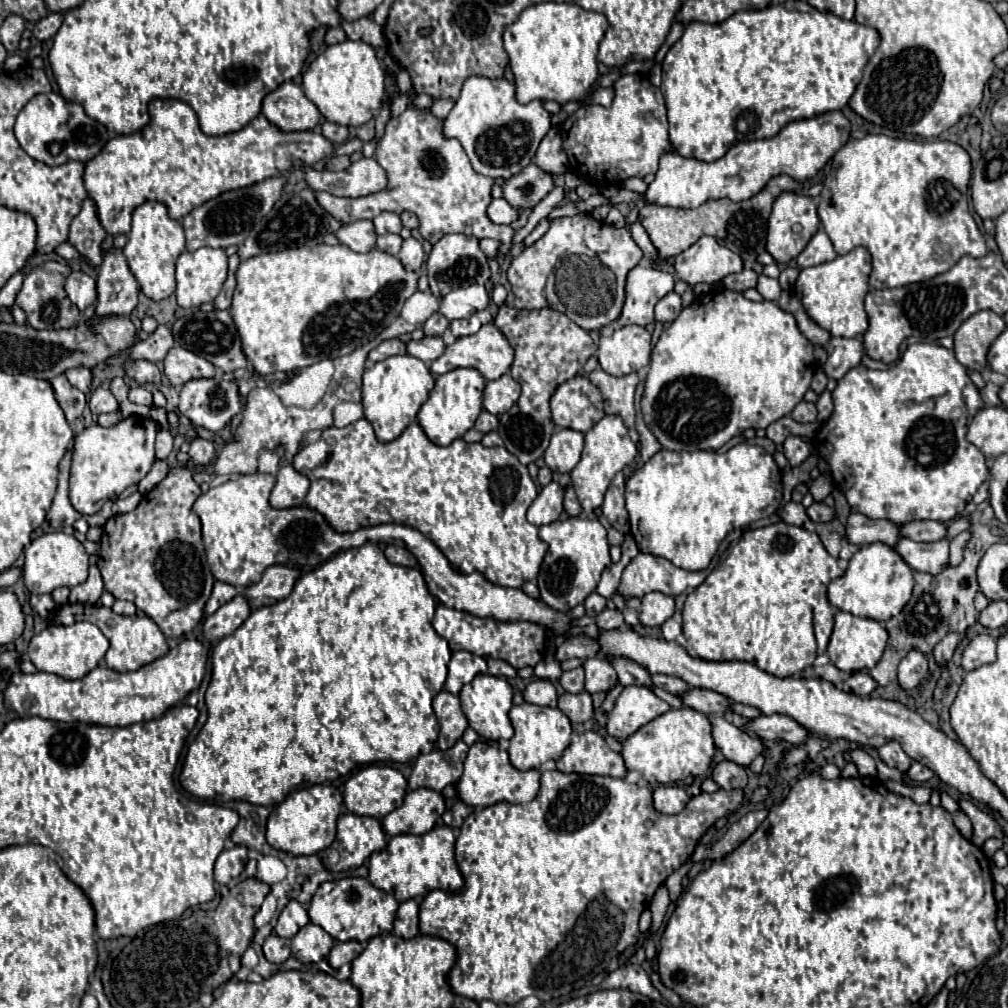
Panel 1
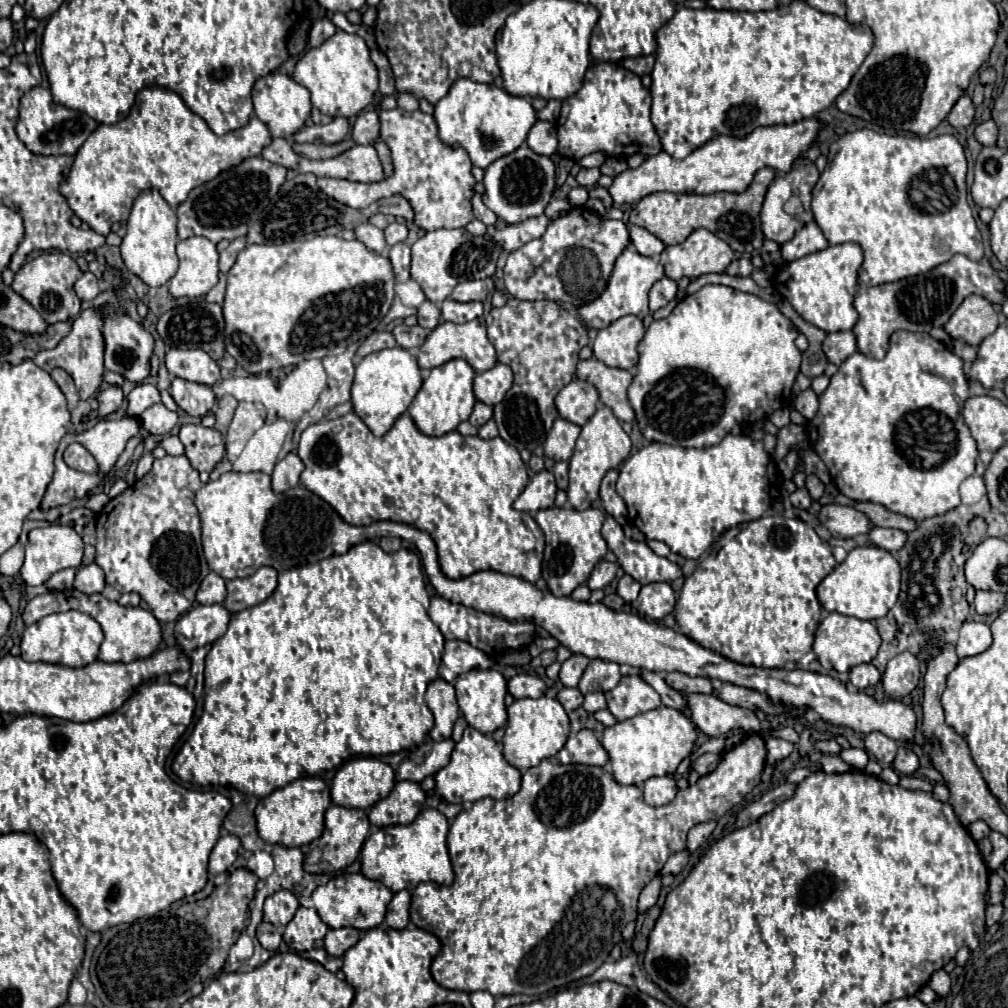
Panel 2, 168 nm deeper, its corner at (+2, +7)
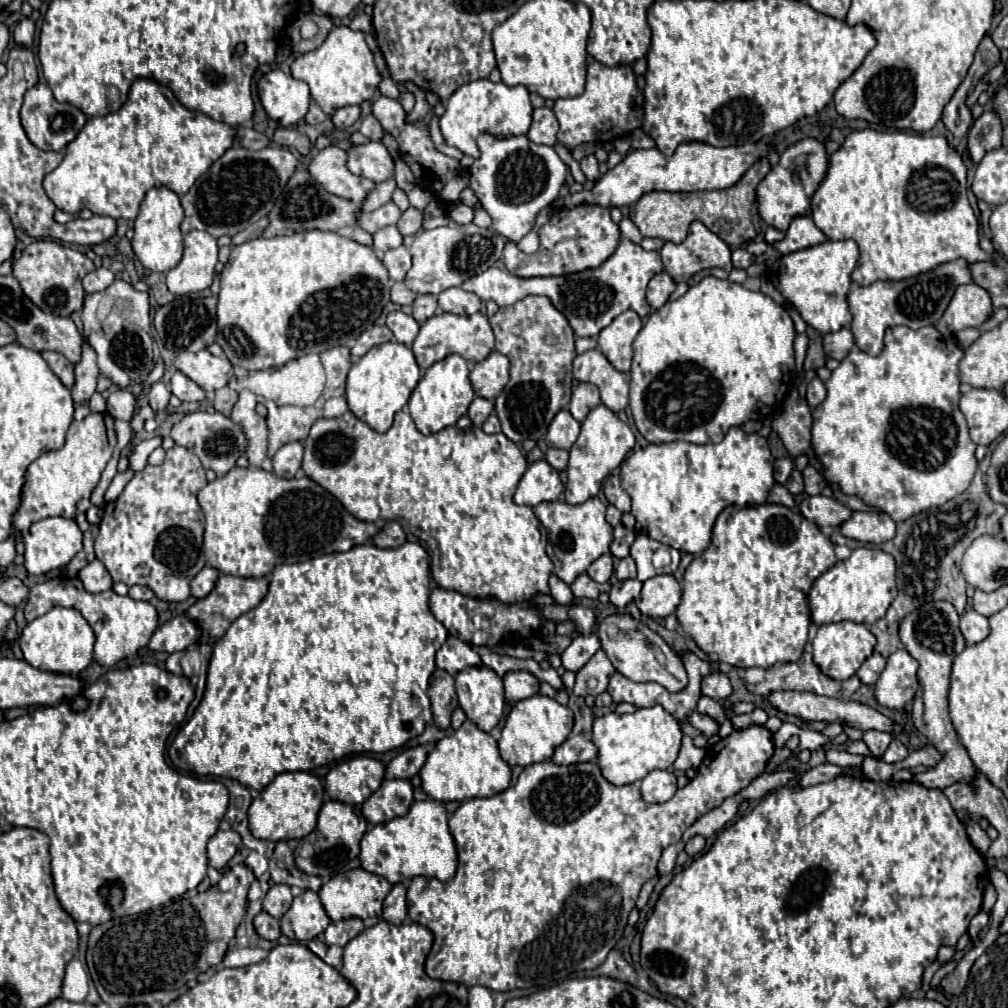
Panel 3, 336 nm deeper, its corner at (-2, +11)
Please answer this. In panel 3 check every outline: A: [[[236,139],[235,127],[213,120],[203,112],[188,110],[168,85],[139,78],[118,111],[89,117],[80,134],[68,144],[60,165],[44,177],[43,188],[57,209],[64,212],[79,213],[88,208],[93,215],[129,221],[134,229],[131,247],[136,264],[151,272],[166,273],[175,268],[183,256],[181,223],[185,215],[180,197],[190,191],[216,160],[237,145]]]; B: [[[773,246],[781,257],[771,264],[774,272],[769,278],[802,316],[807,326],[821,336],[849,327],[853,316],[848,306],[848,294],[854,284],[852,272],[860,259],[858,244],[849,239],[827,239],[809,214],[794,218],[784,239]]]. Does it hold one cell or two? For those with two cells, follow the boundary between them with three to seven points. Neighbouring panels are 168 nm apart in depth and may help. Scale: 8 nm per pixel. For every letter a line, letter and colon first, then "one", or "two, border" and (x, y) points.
A: two, border (179, 197), (165, 185), (150, 188), (143, 195), (137, 213), (131, 223)
B: two, border (827, 239), (804, 247), (781, 255)

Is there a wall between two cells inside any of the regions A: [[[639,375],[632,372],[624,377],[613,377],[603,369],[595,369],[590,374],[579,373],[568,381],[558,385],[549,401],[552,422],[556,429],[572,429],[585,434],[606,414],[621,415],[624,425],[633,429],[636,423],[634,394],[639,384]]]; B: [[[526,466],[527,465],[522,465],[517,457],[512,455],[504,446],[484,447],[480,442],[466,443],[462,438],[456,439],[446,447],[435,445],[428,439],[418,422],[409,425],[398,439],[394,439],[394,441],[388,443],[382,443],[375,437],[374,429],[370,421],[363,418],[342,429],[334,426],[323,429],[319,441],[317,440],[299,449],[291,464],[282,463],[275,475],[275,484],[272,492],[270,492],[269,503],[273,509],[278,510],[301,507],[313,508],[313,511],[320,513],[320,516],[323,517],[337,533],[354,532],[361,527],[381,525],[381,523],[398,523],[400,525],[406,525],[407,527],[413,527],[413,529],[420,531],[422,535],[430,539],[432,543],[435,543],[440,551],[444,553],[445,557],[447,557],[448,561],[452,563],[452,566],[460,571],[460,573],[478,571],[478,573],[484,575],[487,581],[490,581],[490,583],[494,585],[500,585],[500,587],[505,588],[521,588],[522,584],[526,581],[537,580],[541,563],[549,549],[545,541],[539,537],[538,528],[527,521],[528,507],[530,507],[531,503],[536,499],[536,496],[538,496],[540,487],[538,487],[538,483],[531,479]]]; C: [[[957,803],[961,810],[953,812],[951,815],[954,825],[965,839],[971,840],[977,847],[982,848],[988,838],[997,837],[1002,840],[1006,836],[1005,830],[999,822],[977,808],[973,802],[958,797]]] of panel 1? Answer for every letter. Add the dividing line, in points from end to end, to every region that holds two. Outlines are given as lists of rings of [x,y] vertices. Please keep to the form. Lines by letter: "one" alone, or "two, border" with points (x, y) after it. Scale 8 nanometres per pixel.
A: two, border (587, 375), (587, 378), (599, 390), (603, 399), (603, 410), (606, 413)
B: two, border (290, 464), (309, 481), (309, 488), (303, 501), (304, 506)
C: two, border (960, 810), (970, 820), (972, 826), (970, 839)

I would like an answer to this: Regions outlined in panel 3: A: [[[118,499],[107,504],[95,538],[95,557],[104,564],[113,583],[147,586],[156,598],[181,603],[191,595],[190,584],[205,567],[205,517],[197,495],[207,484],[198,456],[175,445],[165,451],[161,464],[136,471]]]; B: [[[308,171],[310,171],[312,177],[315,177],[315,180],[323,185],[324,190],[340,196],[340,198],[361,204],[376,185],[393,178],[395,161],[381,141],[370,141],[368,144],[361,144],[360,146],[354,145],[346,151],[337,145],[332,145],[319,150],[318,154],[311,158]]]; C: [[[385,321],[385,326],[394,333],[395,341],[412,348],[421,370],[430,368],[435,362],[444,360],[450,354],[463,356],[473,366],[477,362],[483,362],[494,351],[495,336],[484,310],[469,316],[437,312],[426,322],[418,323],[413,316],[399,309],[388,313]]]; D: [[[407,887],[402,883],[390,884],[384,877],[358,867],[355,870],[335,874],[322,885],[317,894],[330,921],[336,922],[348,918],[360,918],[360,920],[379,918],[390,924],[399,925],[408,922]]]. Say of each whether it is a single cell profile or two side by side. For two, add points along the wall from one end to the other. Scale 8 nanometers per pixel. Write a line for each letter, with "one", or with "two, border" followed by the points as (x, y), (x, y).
A: one
B: two, border (346, 151), (345, 166), (354, 174), (367, 177), (377, 184)
C: two, border (421, 323), (416, 335), (411, 346)
D: two, border (393, 885), (383, 899), (382, 918)

